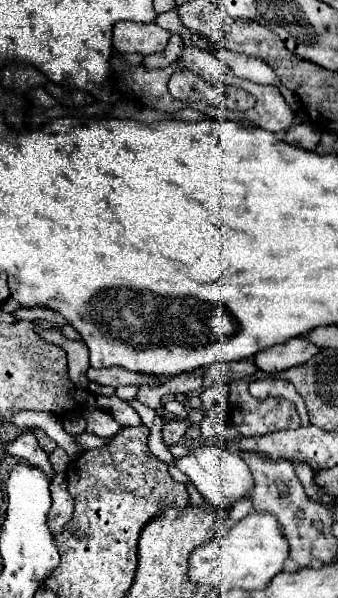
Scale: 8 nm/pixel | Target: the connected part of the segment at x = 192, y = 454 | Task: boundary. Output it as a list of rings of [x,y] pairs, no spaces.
[[[204,445],[204,447],[192,447],[188,453],[174,461],[176,467],[196,485],[196,489],[202,493],[206,503],[224,515],[224,509],[232,507],[240,497],[250,495],[252,489],[252,475],[248,473],[248,465],[240,457],[240,451],[236,447],[218,447],[218,445]]]

